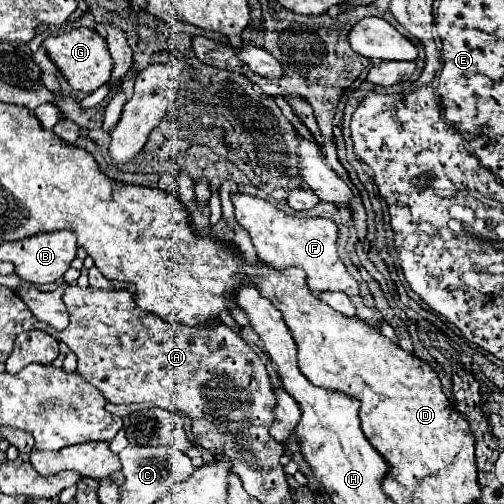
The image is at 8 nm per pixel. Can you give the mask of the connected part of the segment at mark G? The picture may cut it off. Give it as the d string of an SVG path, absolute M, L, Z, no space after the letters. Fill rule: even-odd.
M79 27L63 35L47 37L43 41L43 47L47 49L47 55L51 61L57 65L57 69L63 73L63 77L69 81L69 85L77 91L93 93L101 85L105 85L111 79L111 69L113 69L113 59L109 57L105 39L89 27Z

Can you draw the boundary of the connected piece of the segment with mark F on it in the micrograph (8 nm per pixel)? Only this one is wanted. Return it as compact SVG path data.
M235 193L231 201L235 205L235 217L239 225L251 235L259 259L263 259L271 269L301 267L307 273L307 285L313 291L313 295L321 295L325 291L343 291L353 301L359 299L359 283L353 279L353 275L339 259L337 253L339 227L331 219L291 217L273 207L269 201L253 195Z

